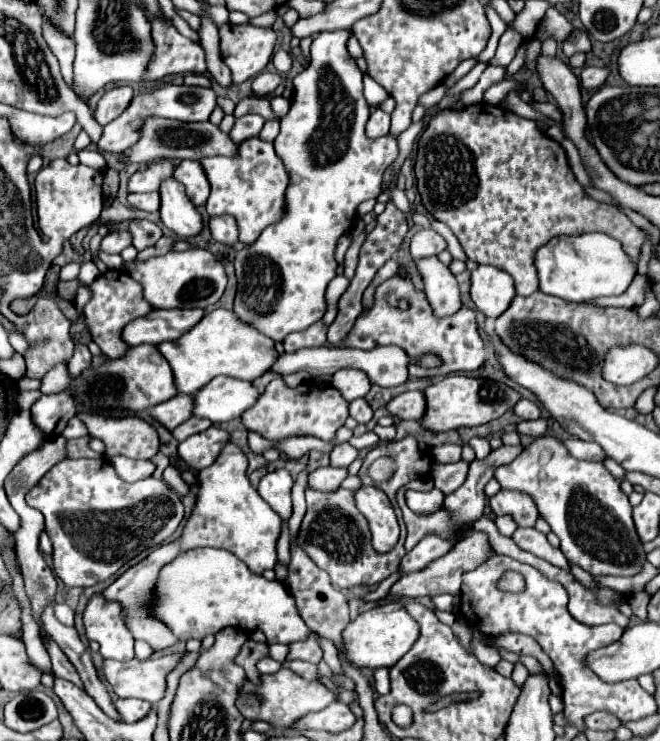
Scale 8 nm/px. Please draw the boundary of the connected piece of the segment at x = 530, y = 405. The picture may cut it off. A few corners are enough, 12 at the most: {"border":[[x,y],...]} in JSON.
{"border":[[519,400],[513,412],[521,420],[541,418],[533,400]]}

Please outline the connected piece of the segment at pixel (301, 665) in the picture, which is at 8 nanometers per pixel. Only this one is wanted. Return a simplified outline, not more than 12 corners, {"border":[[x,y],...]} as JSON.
{"border":[[291,660],[283,662],[285,668],[293,670],[305,680],[321,678],[317,666],[309,662]]}

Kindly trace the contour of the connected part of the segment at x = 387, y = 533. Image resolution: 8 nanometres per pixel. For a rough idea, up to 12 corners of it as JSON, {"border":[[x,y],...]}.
{"border":[[374,485],[355,493],[369,520],[373,548],[389,552],[399,524],[386,494]]}

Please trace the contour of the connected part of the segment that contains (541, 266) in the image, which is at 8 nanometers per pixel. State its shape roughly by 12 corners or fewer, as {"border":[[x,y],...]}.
{"border":[[601,232],[535,252],[539,290],[567,302],[617,296],[635,278]]}

